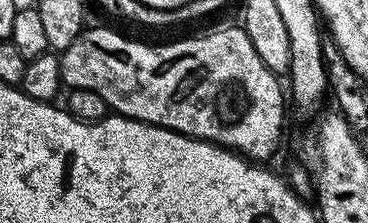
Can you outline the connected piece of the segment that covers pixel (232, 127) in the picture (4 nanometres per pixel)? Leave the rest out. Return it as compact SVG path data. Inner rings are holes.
M92 26L86 27L79 38L75 38L75 42L71 42L71 46L67 46L60 53L61 57L61 83L68 86L70 89L86 88L87 90L95 90L95 94L99 94L99 98L103 98L103 102L107 102L107 106L118 116L129 116L132 120L142 120L148 124L154 124L160 128L166 128L172 132L178 132L184 136L193 136L197 140L206 140L212 144L217 144L221 148L228 148L231 152L236 152L253 162L269 162L273 155L277 152L277 147L281 144L281 127L285 124L285 100L287 104L287 96L281 93L281 84L279 81L278 73L267 70L267 66L263 66L263 58L259 58L259 54L255 54L255 46L251 46L251 38L247 38L244 27L237 26L237 28L221 28L218 32L209 32L206 36L189 36L186 40L177 40L174 44L140 44L137 40L128 40L125 36L120 36L117 32L112 32L109 28L92 28Z

